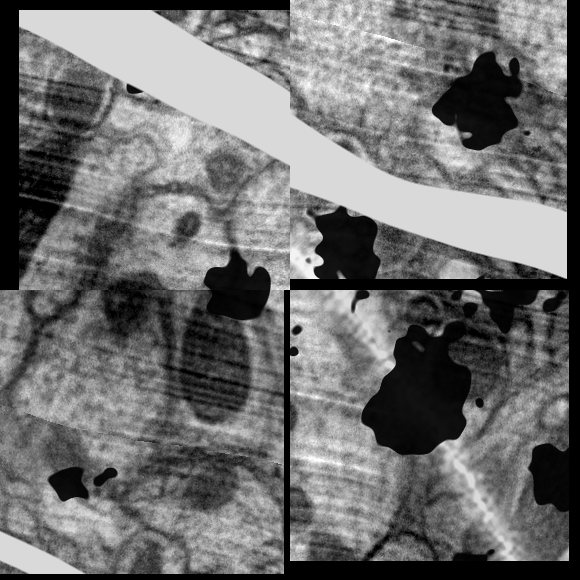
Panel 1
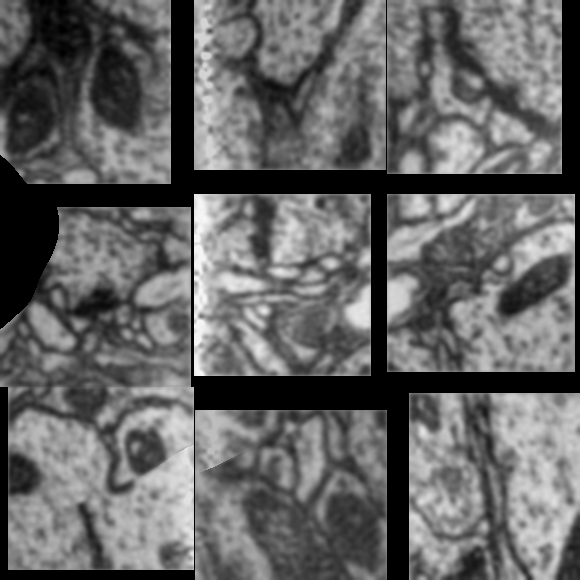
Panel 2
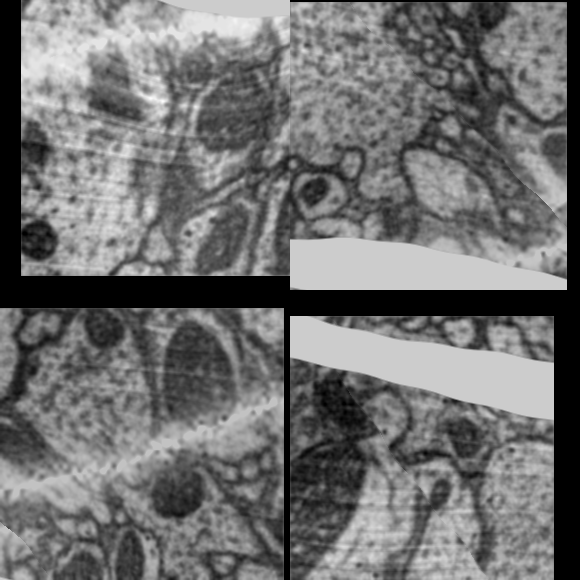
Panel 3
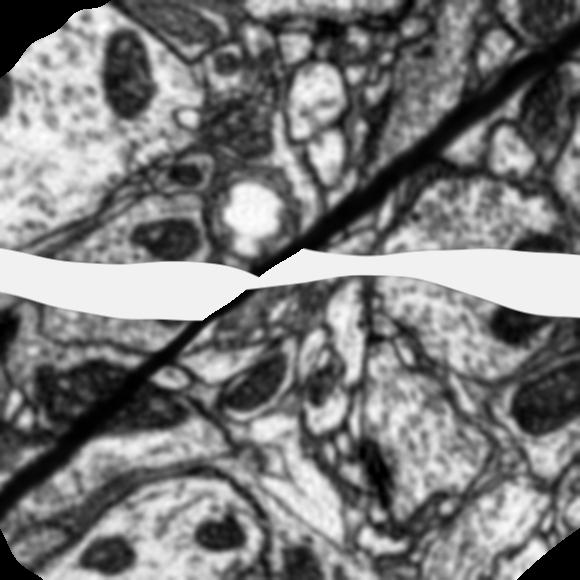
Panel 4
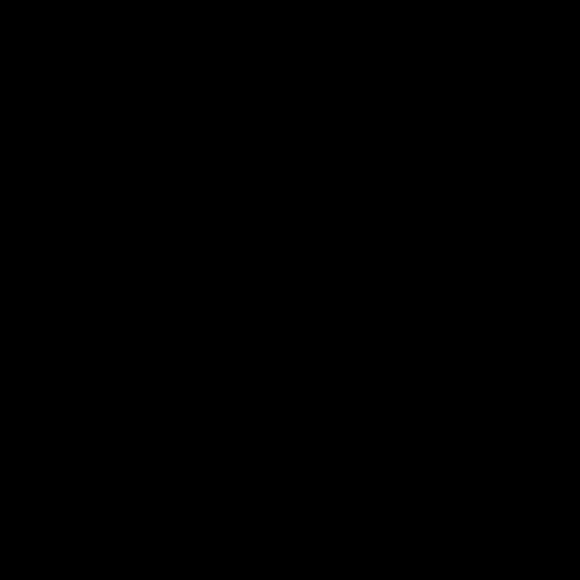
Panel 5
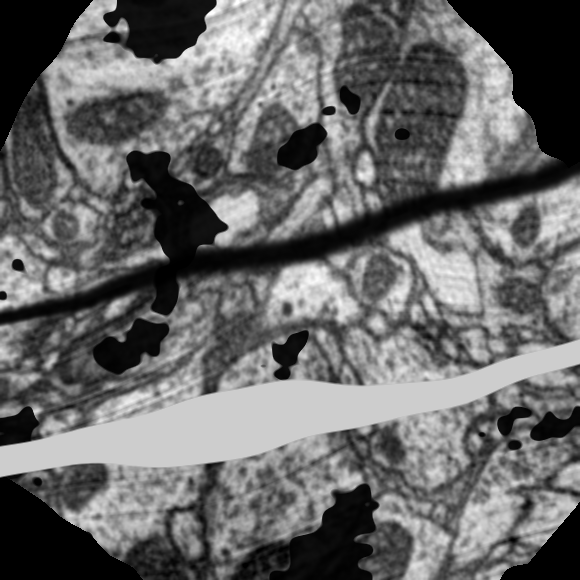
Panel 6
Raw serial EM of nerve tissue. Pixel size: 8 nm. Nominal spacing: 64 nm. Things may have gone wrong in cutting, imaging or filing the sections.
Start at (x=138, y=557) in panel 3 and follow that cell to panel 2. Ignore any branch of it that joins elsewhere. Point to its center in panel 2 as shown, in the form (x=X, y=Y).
(x=169, y=326)

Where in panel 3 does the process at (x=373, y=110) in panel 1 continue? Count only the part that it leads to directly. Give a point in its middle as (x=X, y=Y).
(x=352, y=161)

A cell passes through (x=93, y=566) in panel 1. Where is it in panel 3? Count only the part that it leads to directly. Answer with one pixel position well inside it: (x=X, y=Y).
(x=88, y=529)

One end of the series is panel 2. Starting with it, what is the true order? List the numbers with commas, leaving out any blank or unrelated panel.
2, 4, 6, 1, 3

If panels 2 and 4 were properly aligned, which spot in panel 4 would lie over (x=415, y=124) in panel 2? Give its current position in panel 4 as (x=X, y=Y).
(x=356, y=100)

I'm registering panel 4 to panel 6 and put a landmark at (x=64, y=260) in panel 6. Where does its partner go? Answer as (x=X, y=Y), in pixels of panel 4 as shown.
(x=267, y=57)

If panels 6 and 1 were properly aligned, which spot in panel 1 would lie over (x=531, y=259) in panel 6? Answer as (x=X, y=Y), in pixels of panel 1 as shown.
(x=209, y=212)

